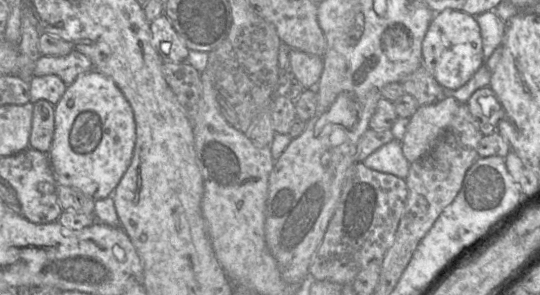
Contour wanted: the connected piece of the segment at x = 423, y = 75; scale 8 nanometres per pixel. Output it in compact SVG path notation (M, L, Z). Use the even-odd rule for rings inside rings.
M424 65L400 81L406 94L413 96L419 106L436 103L447 96L445 90Z

